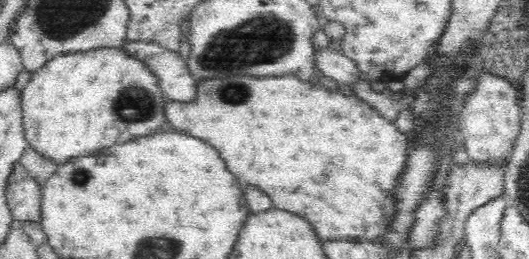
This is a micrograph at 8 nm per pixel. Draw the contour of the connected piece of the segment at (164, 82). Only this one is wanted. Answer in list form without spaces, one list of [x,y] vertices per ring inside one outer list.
[[[126,40],[122,46],[138,60],[144,61],[150,71],[158,77],[166,98],[182,104],[196,100],[198,82],[190,75],[187,61],[179,52],[144,41]]]

